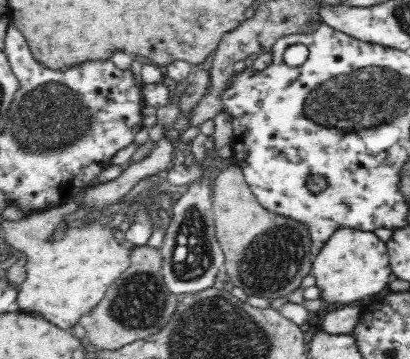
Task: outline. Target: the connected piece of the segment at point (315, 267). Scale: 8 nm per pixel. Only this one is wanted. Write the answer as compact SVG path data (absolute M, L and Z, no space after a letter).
M339 228L333 236L325 242L323 248L316 254L312 262L310 274L315 277L317 288L321 291L320 299L331 306L347 306L360 304L365 298L377 298L382 290L389 285L391 276L390 256L386 242L381 241L374 232L355 230L354 228Z

